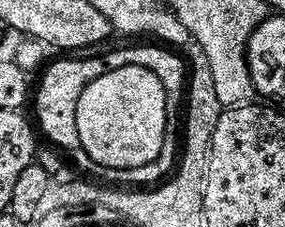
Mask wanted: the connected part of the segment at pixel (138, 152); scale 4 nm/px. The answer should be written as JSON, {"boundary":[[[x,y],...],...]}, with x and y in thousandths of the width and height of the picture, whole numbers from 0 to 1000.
{"boundary":[[[439,295],[439,313],[396,313],[396,330],[368,330],[368,348],[340,348],[298,419],[284,419],[284,489],[270,489],[270,542],[284,542],[284,612],[298,612],[298,648],[326,665],[326,700],[354,700],[365,718],[411,718],[411,744],[460,744],[463,731],[516,727],[554,696],[551,648],[565,648],[565,471],[579,454],[572,374],[558,339],[530,313],[481,313],[481,295]]]}

